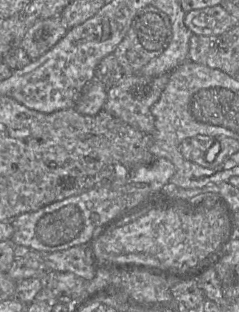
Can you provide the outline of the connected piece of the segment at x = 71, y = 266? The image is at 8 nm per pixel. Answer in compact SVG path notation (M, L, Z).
M74 246L66 250L45 254L46 270L70 272L86 281L96 275L90 256L84 246Z

